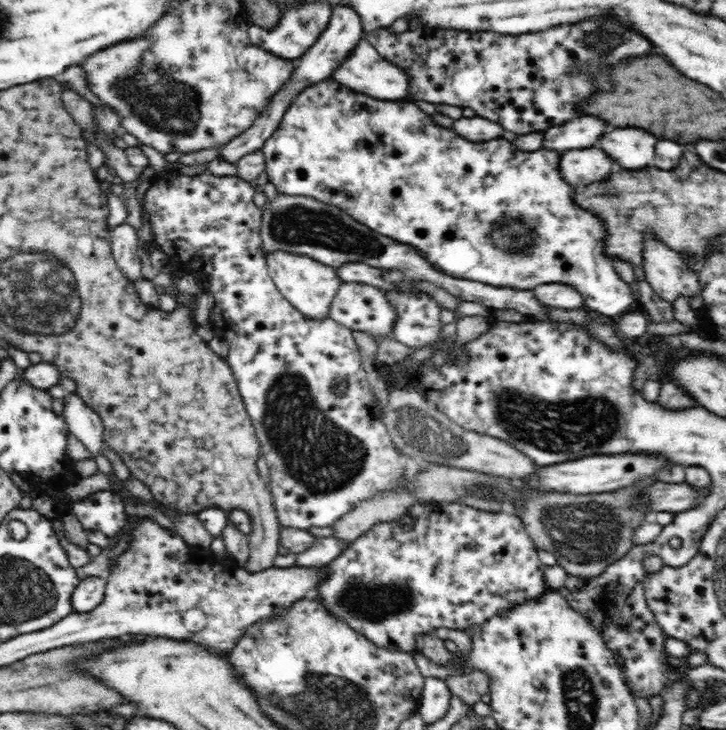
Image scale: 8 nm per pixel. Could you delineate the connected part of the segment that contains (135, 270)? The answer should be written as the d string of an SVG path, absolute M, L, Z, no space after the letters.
M121 223L111 231L111 249L113 260L121 268L121 272L133 283L142 278L142 262L138 257L138 236L136 229L130 224Z

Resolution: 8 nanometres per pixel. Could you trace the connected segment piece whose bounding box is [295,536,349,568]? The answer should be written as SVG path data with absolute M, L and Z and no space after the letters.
M316 536L316 542L314 542L312 548L295 553L295 565L304 568L327 566L334 557L337 557L345 548L348 548L348 545L348 543L336 541L333 537Z

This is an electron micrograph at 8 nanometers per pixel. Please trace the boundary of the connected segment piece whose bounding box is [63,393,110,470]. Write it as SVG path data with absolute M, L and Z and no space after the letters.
M77 393L64 396L63 413L69 432L74 434L82 444L92 452L100 469L109 469L110 465L101 449L104 440L104 425L100 415L92 410Z

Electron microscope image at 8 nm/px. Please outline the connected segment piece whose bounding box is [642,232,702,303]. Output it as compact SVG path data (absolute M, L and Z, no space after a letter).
M651 232L644 236L642 250L644 280L666 302L673 303L680 296L701 296L698 271L692 270L675 250L670 250Z

